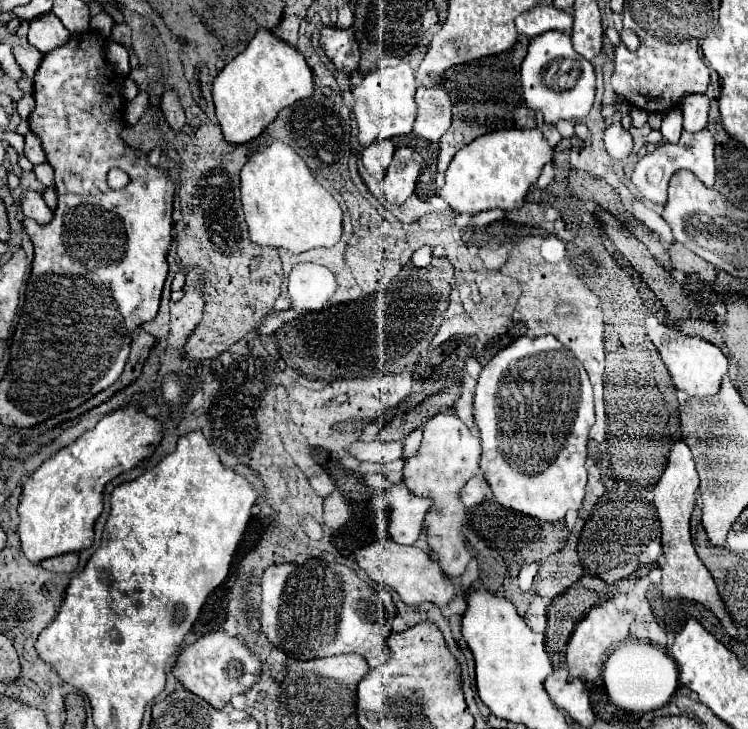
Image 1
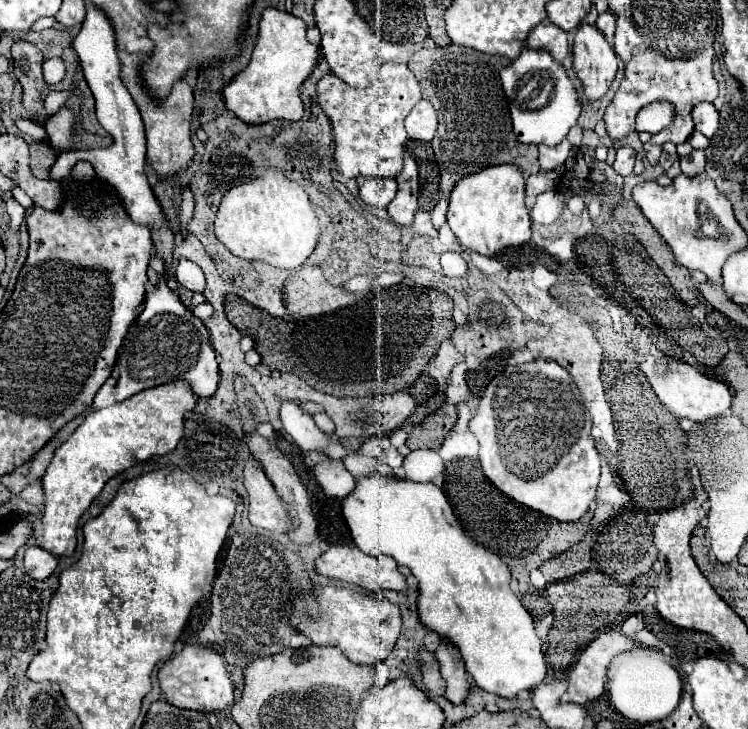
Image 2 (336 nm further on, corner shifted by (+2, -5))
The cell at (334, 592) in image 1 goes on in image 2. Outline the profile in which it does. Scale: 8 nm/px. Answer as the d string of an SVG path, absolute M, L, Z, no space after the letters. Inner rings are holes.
M324 586L318 592L298 594L298 600L292 612L292 626L296 626L296 630L300 630L302 634L310 636L312 644L338 646L348 656L348 660L352 660L354 664L378 664L386 660L386 656L392 652L392 646L396 644L396 638L400 634L400 610L396 604L388 602L386 598L364 596L350 588Z

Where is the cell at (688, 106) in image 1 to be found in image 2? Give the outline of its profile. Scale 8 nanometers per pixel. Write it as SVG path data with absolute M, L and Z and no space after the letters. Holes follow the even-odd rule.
M702 102L692 110L694 126L700 130L706 138L712 138L718 130L718 110L710 102Z

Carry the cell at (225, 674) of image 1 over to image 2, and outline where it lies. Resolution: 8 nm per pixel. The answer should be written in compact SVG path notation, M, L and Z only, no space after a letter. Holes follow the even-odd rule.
M184 646L180 654L166 660L158 670L160 688L166 694L166 702L178 708L200 710L200 712L218 712L228 708L234 702L234 684L228 678L222 656L206 646Z

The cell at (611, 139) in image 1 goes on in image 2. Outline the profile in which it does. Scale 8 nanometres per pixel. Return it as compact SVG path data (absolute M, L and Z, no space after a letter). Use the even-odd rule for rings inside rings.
M622 146L616 152L616 160L612 164L612 168L620 174L620 176L628 176L634 170L634 160L636 160L636 152L630 146Z

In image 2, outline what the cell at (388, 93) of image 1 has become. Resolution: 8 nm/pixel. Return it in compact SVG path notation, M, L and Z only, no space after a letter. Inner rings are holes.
M400 62L380 64L380 70L378 70L378 76L374 78L374 82L362 90L348 86L344 80L340 80L334 74L328 74L318 82L316 94L318 94L320 108L332 122L334 144L336 144L334 162L336 162L336 170L344 178L360 178L360 176L364 176L364 178L396 178L402 172L402 164L404 164L402 152L404 152L404 144L408 138L408 134L404 130L404 118L414 108L414 104L422 98L420 84L406 64L400 64Z

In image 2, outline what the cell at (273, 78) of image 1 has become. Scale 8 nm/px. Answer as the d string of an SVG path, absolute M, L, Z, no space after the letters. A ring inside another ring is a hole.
M266 8L260 20L260 34L252 60L226 88L224 102L230 112L234 112L242 122L264 124L270 120L300 120L304 106L298 94L300 84L312 74L318 62L318 46L306 38L308 26L282 10Z

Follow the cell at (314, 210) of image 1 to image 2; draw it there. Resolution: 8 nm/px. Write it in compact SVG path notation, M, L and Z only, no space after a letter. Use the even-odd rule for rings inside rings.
M266 170L262 178L230 188L214 220L216 238L238 258L262 260L274 268L298 268L314 252L320 238L320 222L308 194L278 170Z

